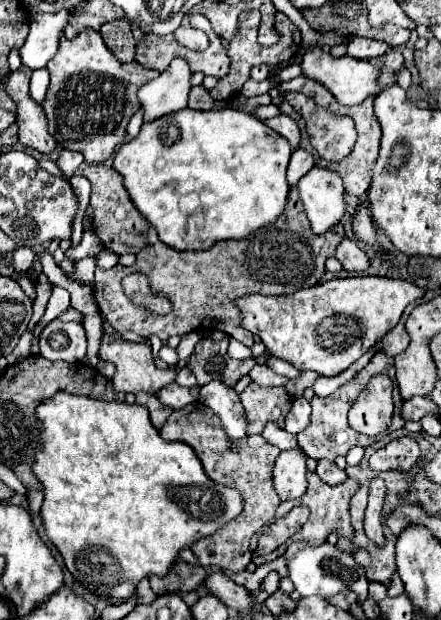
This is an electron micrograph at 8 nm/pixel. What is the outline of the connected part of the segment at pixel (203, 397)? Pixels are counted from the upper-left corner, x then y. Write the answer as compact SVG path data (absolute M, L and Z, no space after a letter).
M213 380L205 386L201 386L199 400L205 406L209 406L211 410L215 410L215 414L219 414L223 428L231 440L239 440L239 438L247 436L245 434L247 420L243 418L243 408L241 408L239 396L233 388L227 388L223 382Z

